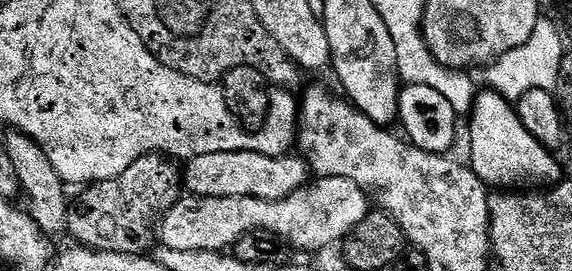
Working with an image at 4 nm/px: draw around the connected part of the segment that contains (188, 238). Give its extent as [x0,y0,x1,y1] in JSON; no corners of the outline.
[159,177,371,251]

